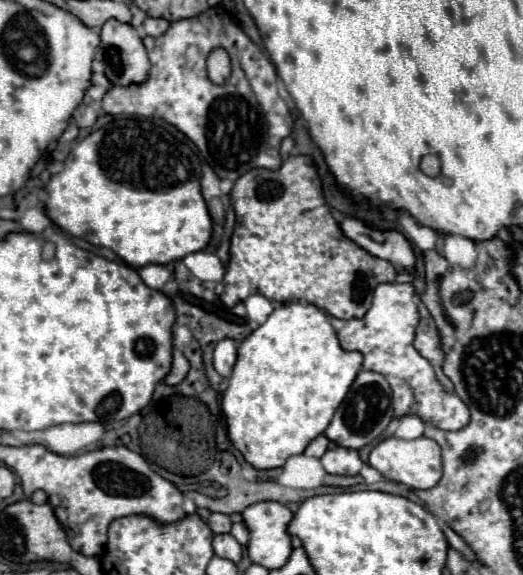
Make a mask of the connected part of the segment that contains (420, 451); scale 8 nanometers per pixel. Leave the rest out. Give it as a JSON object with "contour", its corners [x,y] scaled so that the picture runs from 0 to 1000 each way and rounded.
{"contour":[[[815,758],[795,765],[761,765],[761,762],[738,762],[730,765],[711,786],[707,786],[707,810],[715,810],[738,835],[769,838],[780,849],[795,852],[818,852],[837,842],[845,831],[845,793],[841,776],[830,765],[818,765]]]}

